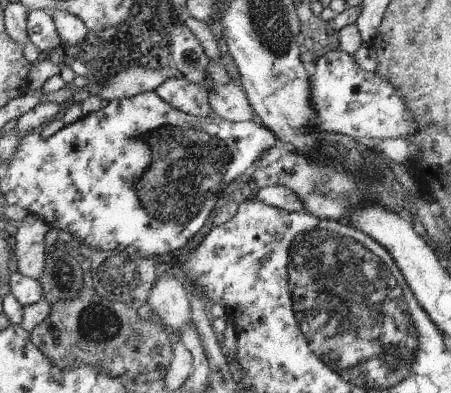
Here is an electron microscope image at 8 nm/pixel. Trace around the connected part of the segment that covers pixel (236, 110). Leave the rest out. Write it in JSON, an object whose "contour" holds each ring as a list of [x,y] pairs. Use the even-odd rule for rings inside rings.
{"contour":[[[233,82],[220,86],[216,85],[208,100],[216,116],[226,122],[250,121],[254,116],[254,110],[243,87],[236,86]]]}

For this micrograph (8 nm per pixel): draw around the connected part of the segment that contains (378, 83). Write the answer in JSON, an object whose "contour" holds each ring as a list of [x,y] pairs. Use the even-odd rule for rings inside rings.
{"contour":[[[339,49],[327,52],[315,68],[310,81],[311,103],[317,112],[313,121],[316,132],[338,132],[362,142],[370,138],[407,139],[415,133],[417,123],[397,89],[375,72],[362,70],[353,55]]]}

